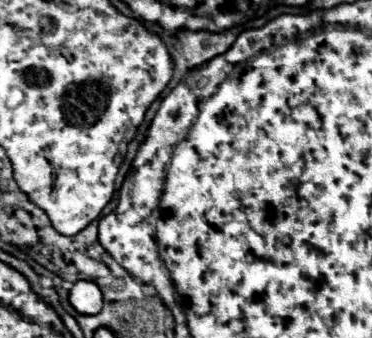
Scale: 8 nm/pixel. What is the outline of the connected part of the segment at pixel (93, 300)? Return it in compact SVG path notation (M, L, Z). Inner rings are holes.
M79 280L69 292L69 302L79 314L97 314L103 308L103 294L91 280Z

